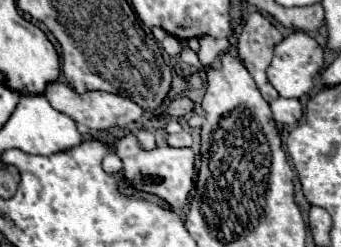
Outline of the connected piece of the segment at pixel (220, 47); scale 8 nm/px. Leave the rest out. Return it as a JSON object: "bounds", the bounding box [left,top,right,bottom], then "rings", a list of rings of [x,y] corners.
{"bounds":[199,37,231,63],"rings":[[[201,37],[201,51],[199,51],[199,59],[201,63],[211,63],[217,55],[227,53],[231,47],[231,39],[209,39],[209,37]]]}

